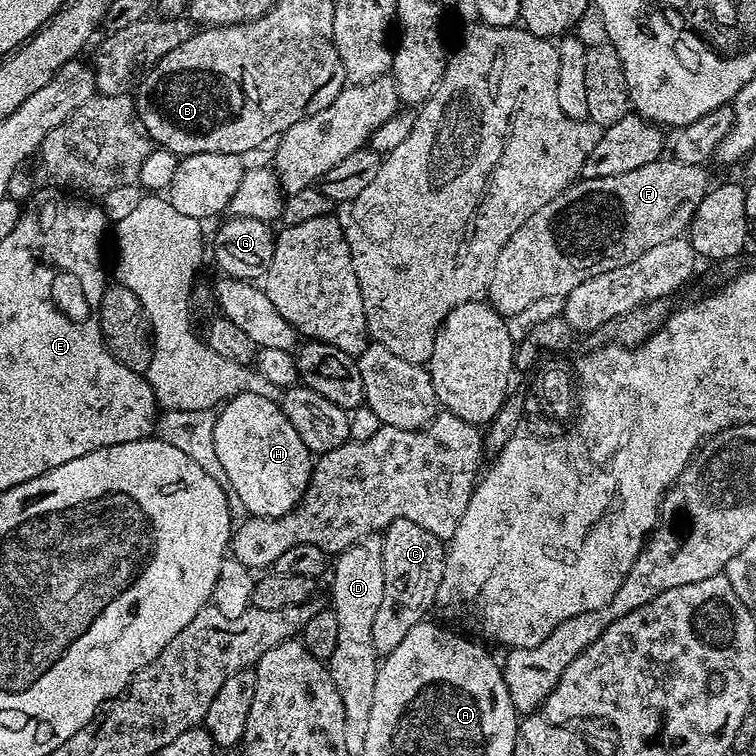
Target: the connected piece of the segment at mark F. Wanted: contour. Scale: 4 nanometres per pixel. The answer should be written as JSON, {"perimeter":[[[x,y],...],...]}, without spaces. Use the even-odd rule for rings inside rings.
{"perimeter":[[[661,158],[626,173],[577,179],[538,214],[530,214],[502,246],[488,284],[487,303],[510,318],[538,298],[565,298],[582,282],[634,262],[662,242],[683,237],[709,190],[708,170],[702,164]]]}

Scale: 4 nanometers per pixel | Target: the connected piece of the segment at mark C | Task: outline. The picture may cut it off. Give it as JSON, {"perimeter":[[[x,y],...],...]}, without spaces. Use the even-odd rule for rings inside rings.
{"perimeter":[[[398,518],[390,522],[383,533],[384,545],[382,546],[382,558],[384,559],[384,589],[382,590],[382,602],[378,606],[378,614],[374,614],[374,646],[377,653],[387,654],[414,630],[427,616],[428,611],[433,611],[438,594],[438,586],[442,586],[442,574],[444,573],[444,557],[446,555],[445,541],[439,540],[426,526],[418,526],[410,518]]]}

